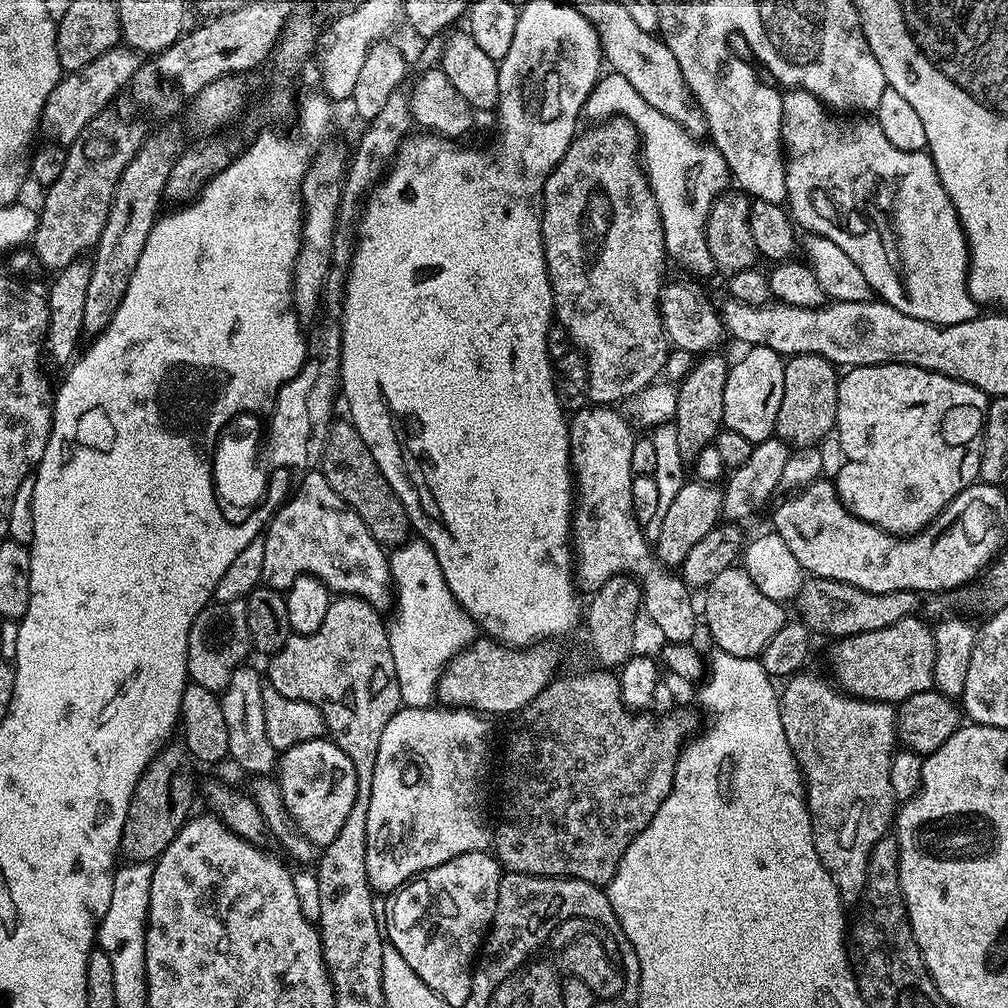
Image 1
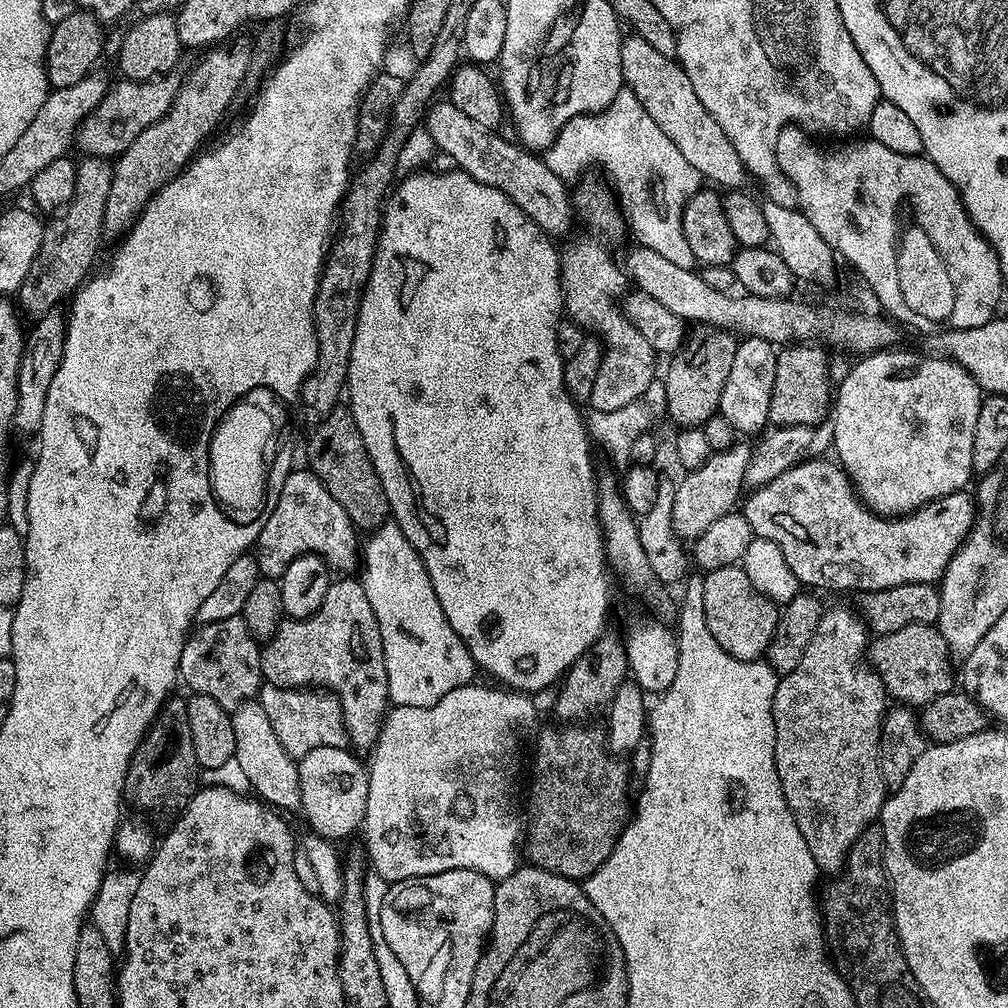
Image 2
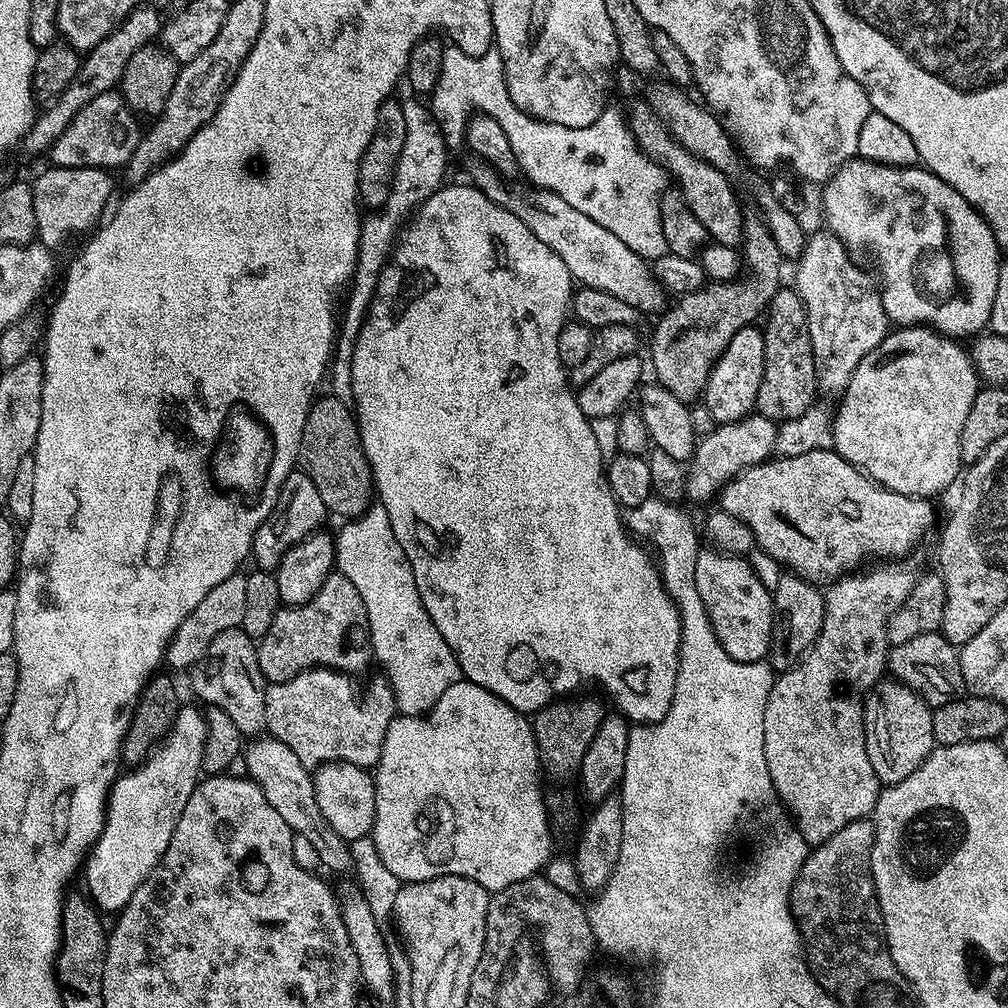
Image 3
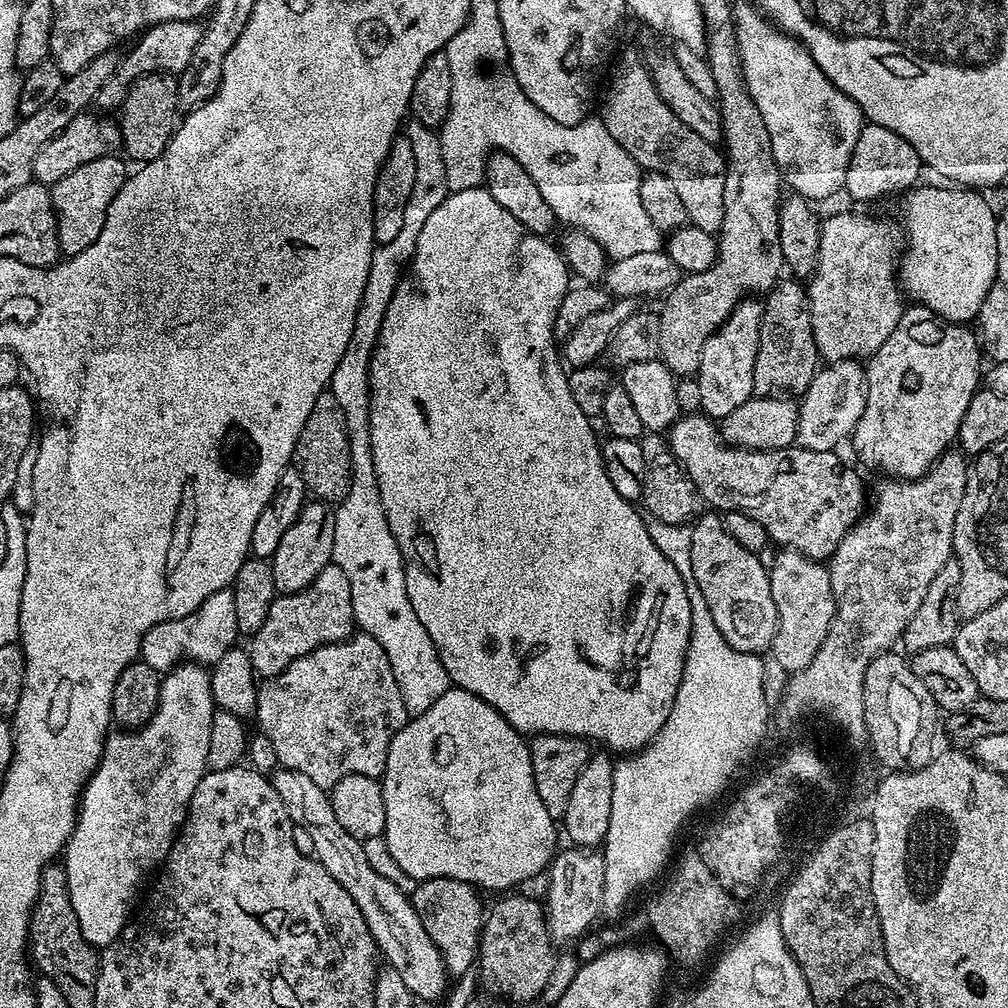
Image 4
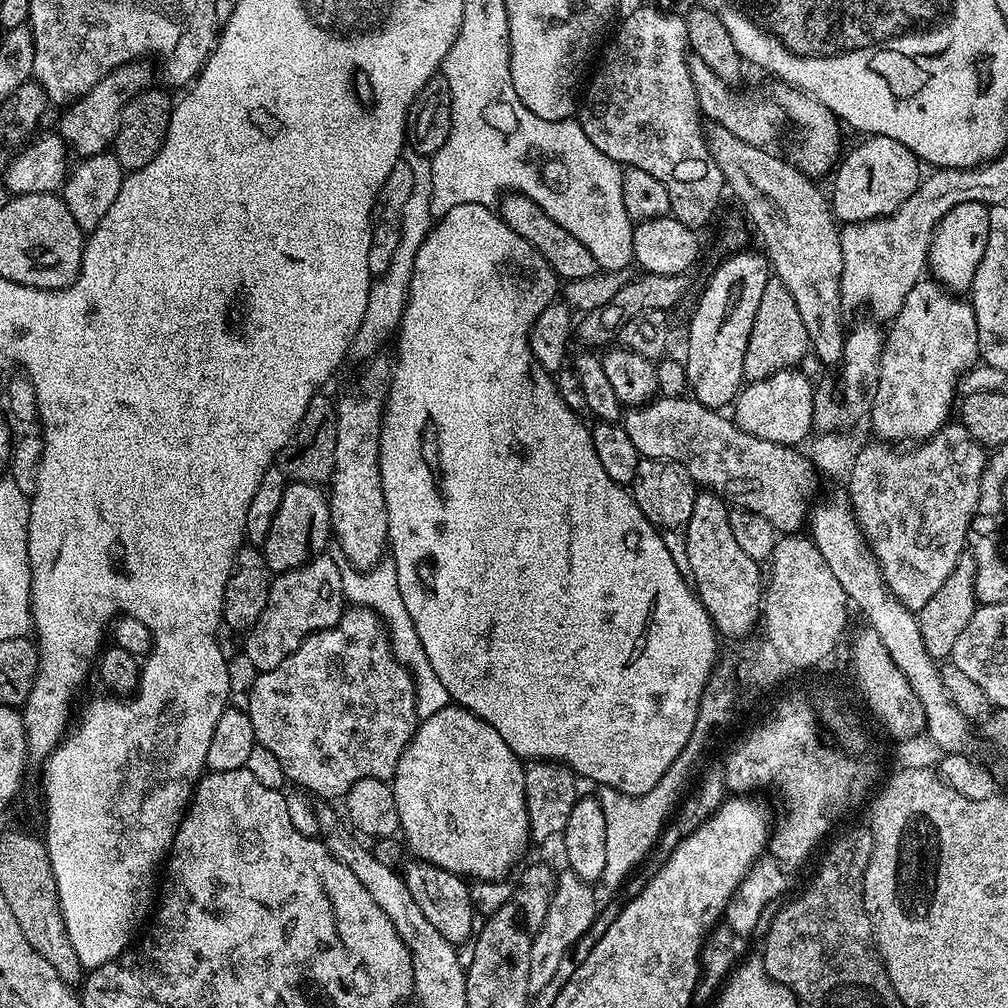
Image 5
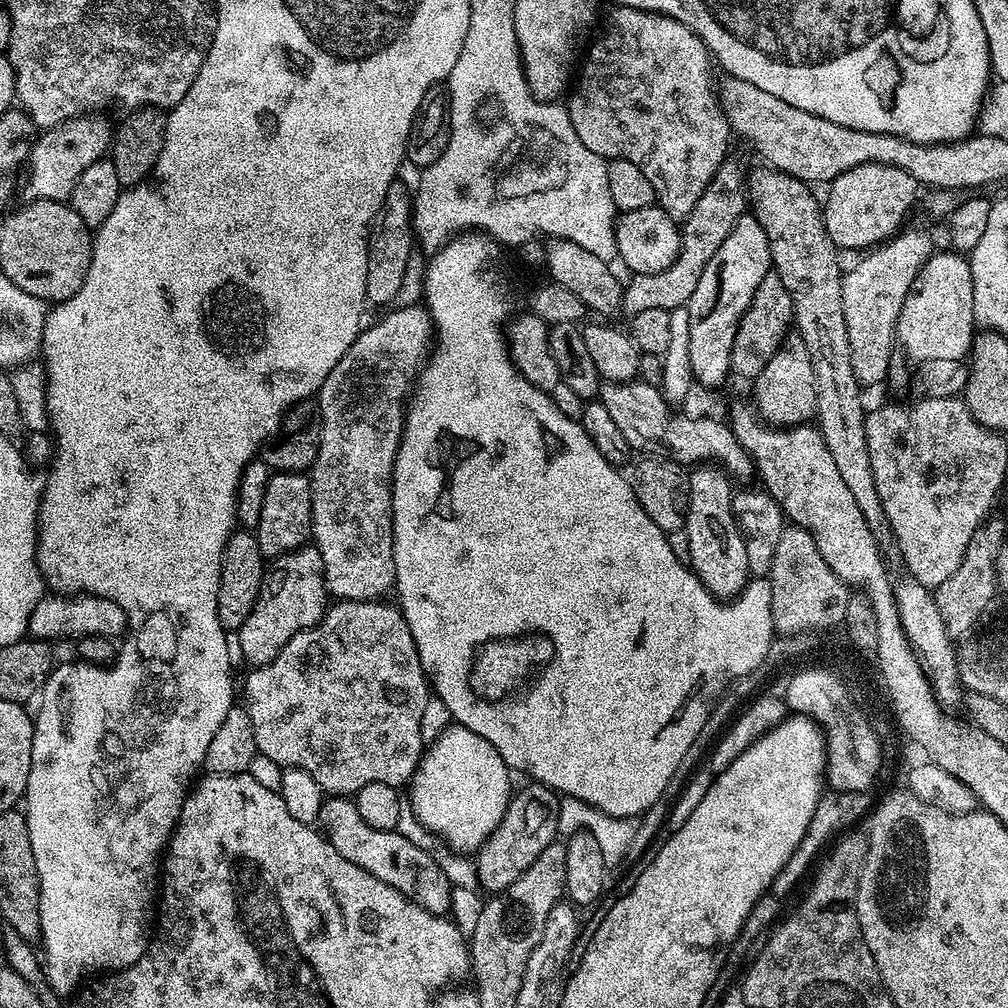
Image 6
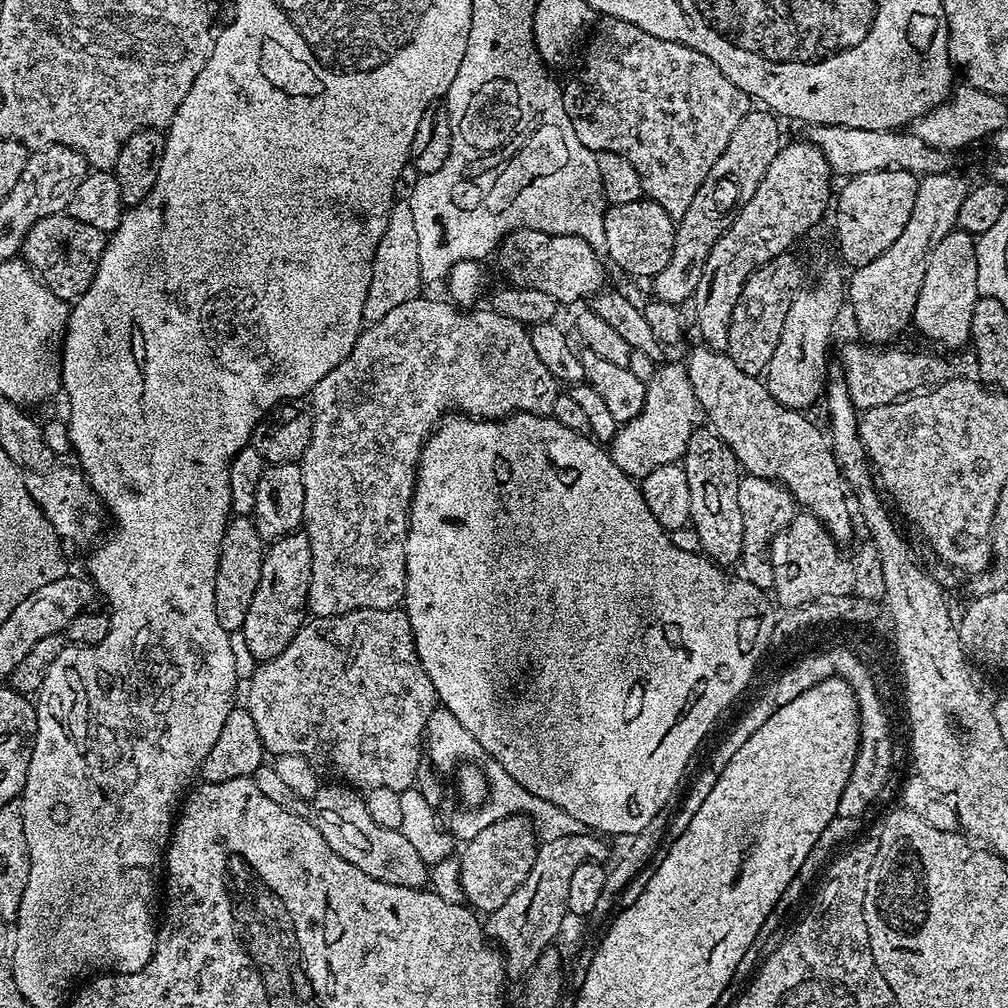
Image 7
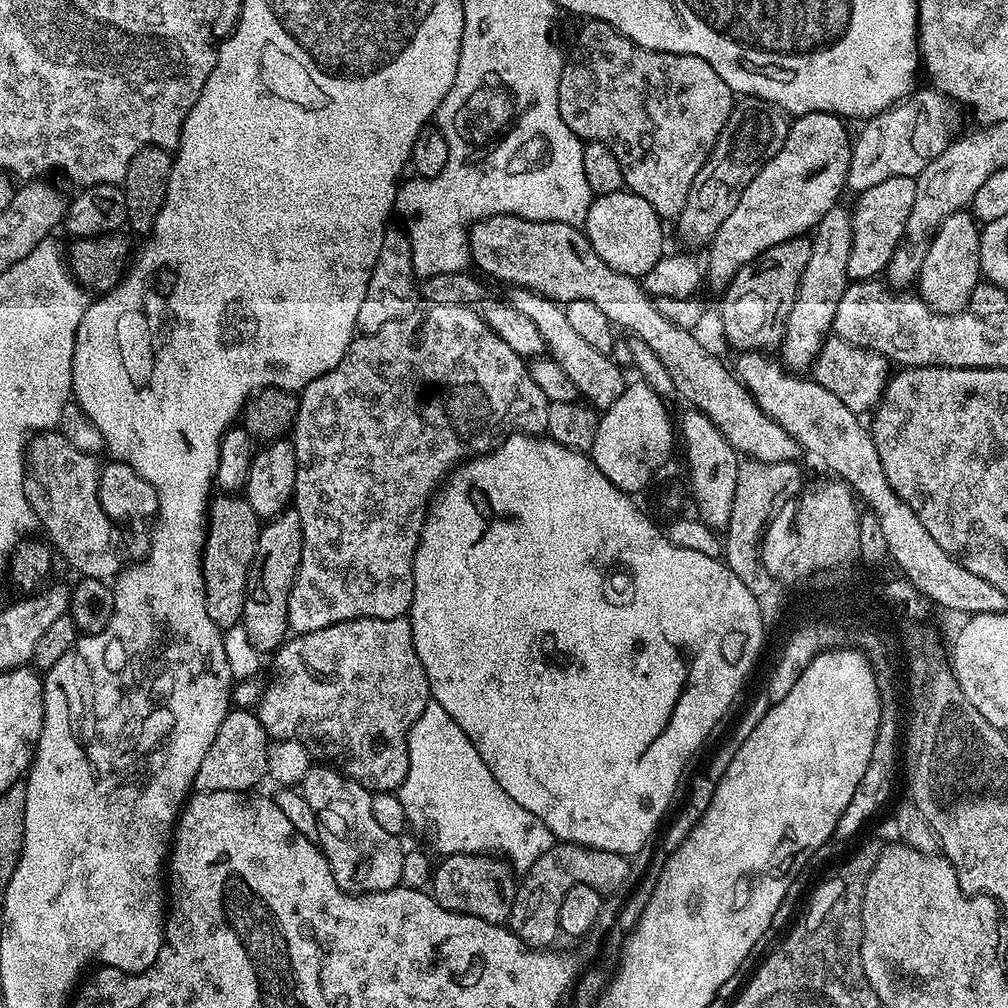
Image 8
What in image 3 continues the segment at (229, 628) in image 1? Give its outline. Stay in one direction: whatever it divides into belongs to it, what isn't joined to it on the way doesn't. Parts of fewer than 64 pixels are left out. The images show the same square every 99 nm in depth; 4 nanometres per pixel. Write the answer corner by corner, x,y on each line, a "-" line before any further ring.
231,628
218,634
218,638
210,642
203,658
190,669
192,688
197,698
205,700
205,705
226,710
244,738
256,738
265,731
266,681
258,666
256,650
253,637
246,635
240,628

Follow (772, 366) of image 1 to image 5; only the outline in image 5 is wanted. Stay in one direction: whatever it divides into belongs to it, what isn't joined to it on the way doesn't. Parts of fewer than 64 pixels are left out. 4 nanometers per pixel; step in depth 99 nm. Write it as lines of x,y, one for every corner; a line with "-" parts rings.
741,250
723,258
712,272
708,285
700,292
700,301
688,324
688,356
683,357
688,375
688,388
699,404
724,410
740,395
745,383
742,361
746,358
746,342
754,330
754,314
762,302
762,290
770,279
767,256
759,251

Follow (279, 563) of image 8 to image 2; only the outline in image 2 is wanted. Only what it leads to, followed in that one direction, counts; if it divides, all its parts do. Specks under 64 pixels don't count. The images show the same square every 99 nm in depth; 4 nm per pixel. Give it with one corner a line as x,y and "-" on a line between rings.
336,578
322,598
322,606
305,620
285,619
273,636
269,636
260,649
260,669
267,683
279,688
311,688
327,690
337,696
342,706
344,725
353,749
375,748
380,730
384,726
386,713
390,708
388,679
382,654
382,638
378,630
378,618
370,610
366,590
356,578

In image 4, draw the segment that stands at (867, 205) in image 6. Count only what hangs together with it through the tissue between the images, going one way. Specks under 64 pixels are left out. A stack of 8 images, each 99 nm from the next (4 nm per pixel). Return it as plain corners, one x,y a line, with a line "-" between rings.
865,123
858,134
858,142
852,151
850,166
846,170
845,193
849,192
856,200
876,200
879,196
903,194
917,183
922,161
918,150
906,142
894,130
886,130
886,126

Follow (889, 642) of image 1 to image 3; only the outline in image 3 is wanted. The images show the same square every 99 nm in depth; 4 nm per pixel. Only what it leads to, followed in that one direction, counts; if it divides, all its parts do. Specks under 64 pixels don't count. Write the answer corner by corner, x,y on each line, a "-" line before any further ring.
943,631
918,634
910,642
895,645
888,654
887,671
931,706
959,700
966,692
957,645
951,644

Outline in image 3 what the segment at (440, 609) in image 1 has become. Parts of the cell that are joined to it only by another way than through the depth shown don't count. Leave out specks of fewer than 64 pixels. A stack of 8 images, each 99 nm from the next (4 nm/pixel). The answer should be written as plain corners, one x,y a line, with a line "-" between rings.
374,502
366,509
362,515
349,519
348,524
339,533
335,533
336,541
336,562
335,567
350,582
354,582
358,594
362,594
362,606
366,606
366,618
370,626
370,638
372,639
372,655
375,663
381,664
383,675
386,677
388,685
394,690
396,699
396,710
402,716
423,716
429,712
454,686
461,680
458,658
454,650
438,634
438,626
430,622
430,614
426,614
426,606
422,606
422,598
418,586
414,582
414,570
398,542
394,538
394,530
390,526
390,514
386,506
379,502

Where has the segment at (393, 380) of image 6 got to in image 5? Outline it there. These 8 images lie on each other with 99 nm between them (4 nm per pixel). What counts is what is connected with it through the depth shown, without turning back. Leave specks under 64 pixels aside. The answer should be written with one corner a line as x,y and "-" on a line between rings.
377,354
373,356
371,360
367,361
361,368
364,369
361,370
360,377
358,377
340,397
337,395
334,400
334,407
336,410
336,449
334,450
334,470
332,471
330,487
327,489
326,495
328,497
328,505
330,506
330,514
332,515
334,540
335,543
340,543
340,548
344,551
345,557
343,556
343,559
345,561
348,559
347,563
357,570
367,570
385,559
386,549
389,547
388,515
386,514
386,502
384,501
384,495
382,494
382,478
380,477
380,427
384,421
384,410
388,402
388,387
390,386
390,382
394,375
394,364
389,357
387,360
387,358
384,357
384,354

